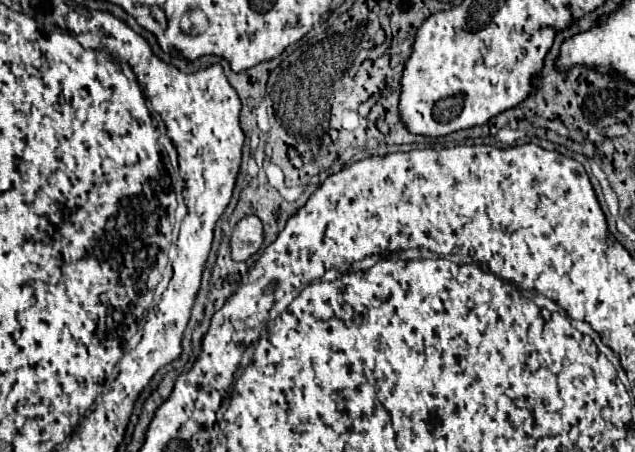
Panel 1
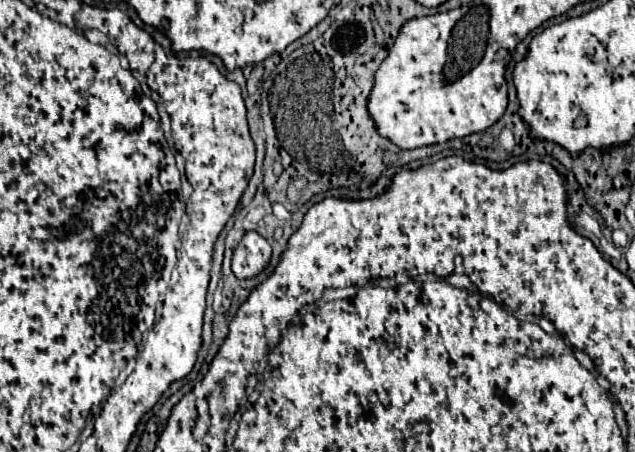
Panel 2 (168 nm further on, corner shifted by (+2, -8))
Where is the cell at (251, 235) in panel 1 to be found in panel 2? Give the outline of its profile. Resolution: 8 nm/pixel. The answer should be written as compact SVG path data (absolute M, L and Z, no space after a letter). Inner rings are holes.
M247 231L233 253L233 273L237 279L259 275L271 259L271 245L255 231Z

